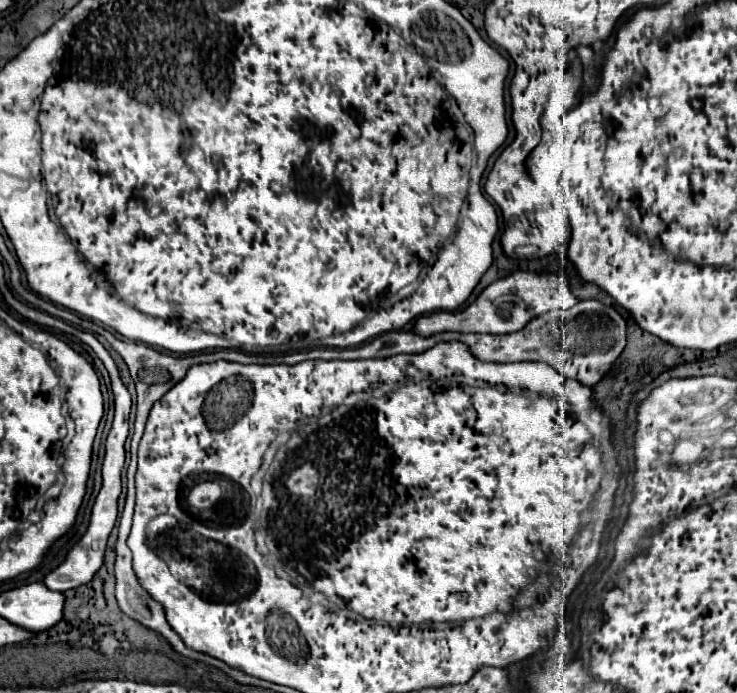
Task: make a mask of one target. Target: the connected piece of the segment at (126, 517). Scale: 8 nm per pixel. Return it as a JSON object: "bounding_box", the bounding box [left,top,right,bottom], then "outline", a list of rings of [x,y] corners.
{"bounding_box":[115,478,195,660],"outline":[[[127,478],[127,500],[125,500],[125,508],[123,508],[121,520],[119,520],[119,536],[117,536],[117,544],[115,544],[115,552],[117,552],[117,560],[115,560],[115,580],[117,580],[117,584],[115,584],[115,598],[117,598],[117,604],[119,604],[119,608],[121,608],[123,614],[127,614],[129,618],[137,620],[137,622],[143,624],[145,628],[149,628],[149,630],[161,634],[161,636],[171,644],[171,648],[173,648],[177,654],[195,660],[195,652],[189,650],[189,648],[181,642],[181,638],[171,630],[171,626],[167,624],[163,608],[161,608],[151,596],[147,596],[147,592],[145,592],[145,590],[139,586],[139,582],[135,580],[135,572],[133,572],[133,568],[131,568],[131,550],[127,548],[127,536],[129,536],[129,530],[131,530],[133,506],[135,506],[135,484],[133,484],[133,478]]]}

